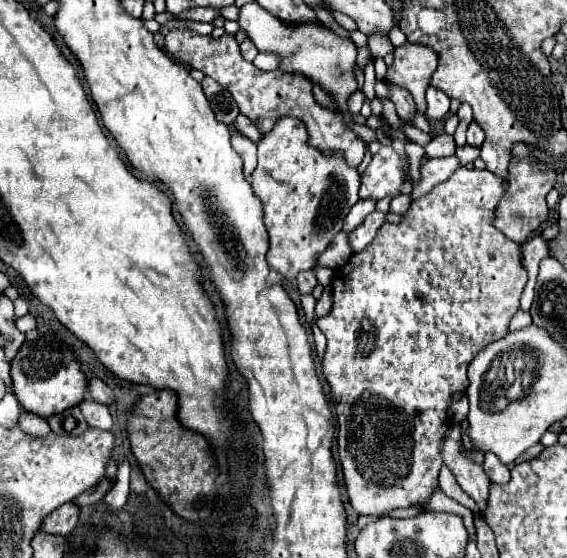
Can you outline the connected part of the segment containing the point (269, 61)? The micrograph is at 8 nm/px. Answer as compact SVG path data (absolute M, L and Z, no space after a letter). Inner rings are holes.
M260 52L256 58L254 58L254 66L260 68L260 70L276 70L280 66L280 56L274 56L272 52Z

